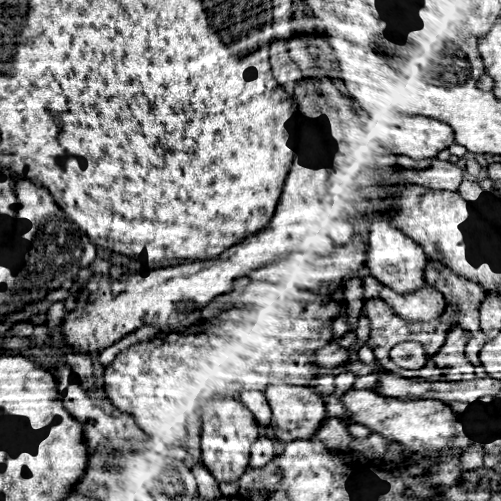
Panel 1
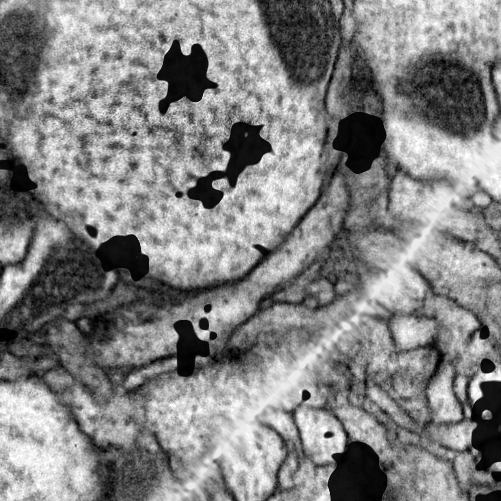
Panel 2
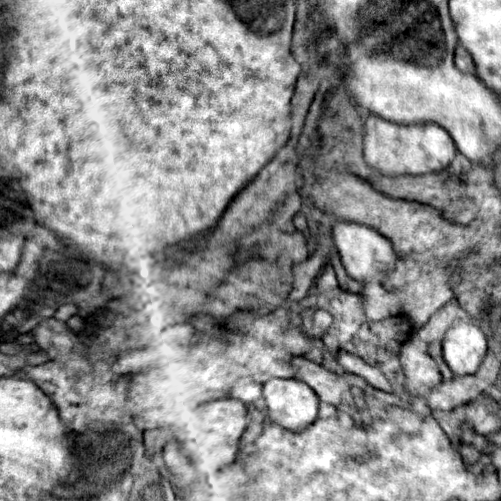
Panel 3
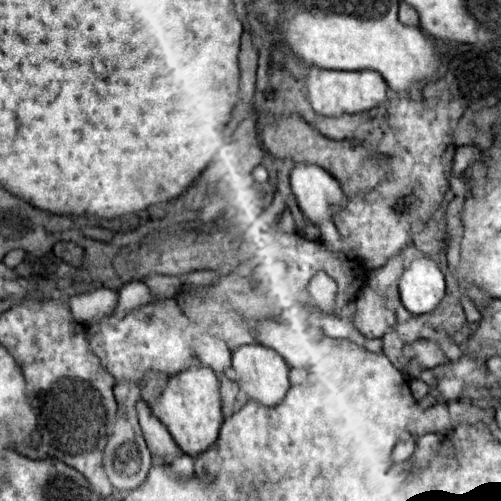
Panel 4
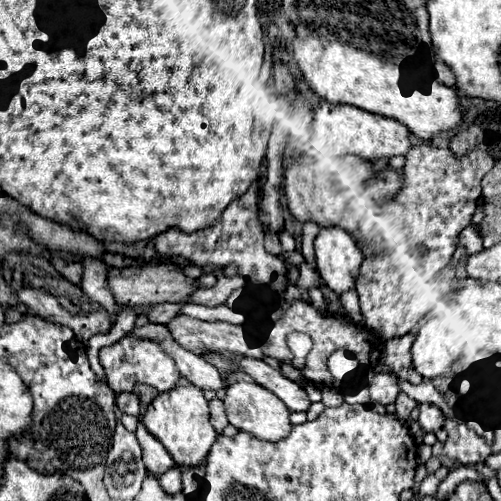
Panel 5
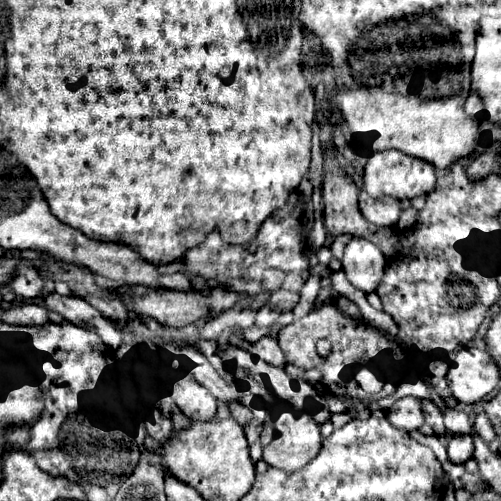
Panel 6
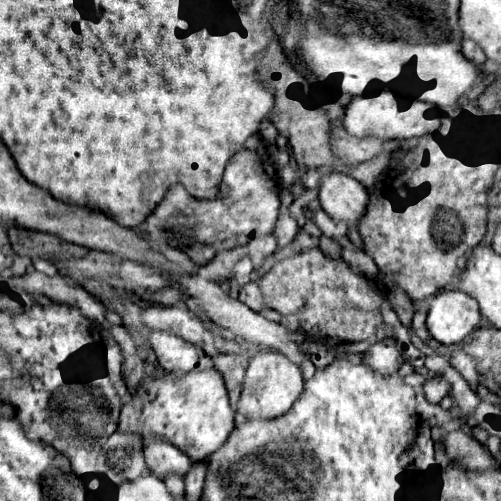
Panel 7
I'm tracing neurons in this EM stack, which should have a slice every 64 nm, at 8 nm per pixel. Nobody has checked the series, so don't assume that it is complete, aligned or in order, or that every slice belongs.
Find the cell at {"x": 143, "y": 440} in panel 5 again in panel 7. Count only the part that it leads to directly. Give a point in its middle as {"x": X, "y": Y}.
{"x": 161, "y": 460}

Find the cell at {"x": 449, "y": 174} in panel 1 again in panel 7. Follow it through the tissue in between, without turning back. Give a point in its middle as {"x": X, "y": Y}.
{"x": 350, "y": 152}

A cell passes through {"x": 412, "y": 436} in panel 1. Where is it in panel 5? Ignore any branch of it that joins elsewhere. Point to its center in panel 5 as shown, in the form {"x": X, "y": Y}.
{"x": 270, "y": 378}

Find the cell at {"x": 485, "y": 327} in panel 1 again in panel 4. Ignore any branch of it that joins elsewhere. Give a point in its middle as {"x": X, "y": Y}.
{"x": 386, "y": 279}

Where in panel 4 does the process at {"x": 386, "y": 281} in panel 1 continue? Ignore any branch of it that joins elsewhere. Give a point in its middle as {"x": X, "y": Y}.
{"x": 319, "y": 196}

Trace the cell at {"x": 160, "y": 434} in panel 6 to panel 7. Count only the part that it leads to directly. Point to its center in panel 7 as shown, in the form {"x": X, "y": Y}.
{"x": 135, "y": 372}

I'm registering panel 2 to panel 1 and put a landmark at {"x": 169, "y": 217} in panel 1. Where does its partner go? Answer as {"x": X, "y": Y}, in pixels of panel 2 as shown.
{"x": 202, "y": 232}

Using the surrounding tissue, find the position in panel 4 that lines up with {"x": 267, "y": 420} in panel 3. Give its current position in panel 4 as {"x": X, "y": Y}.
{"x": 242, "y": 393}

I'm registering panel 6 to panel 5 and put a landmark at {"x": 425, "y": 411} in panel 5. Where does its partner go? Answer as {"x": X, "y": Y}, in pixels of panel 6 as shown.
{"x": 459, "y": 440}

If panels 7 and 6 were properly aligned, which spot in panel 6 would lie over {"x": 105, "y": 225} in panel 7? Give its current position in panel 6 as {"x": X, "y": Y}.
{"x": 132, "y": 261}

